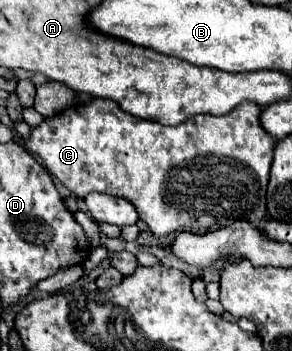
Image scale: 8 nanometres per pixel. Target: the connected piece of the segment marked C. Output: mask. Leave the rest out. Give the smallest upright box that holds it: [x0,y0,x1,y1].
[21,98,275,236]

